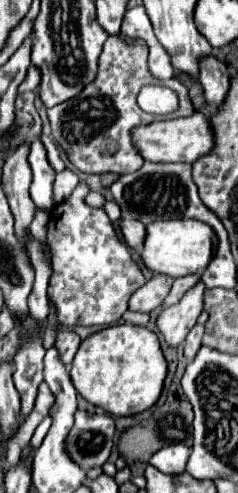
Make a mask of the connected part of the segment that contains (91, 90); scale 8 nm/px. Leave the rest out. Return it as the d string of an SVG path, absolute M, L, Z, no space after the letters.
M111 35L101 53L97 81L83 89L75 99L51 107L51 137L63 147L69 161L83 173L133 173L143 165L131 143L129 131L137 125L153 123L163 119L159 115L149 115L137 105L137 91L143 85L159 83L147 71L147 43L143 39L133 39L127 43L117 35Z

